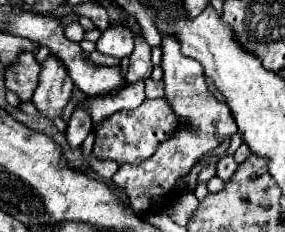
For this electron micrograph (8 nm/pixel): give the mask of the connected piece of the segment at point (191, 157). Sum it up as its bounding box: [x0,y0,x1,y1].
[111,32,237,214]

